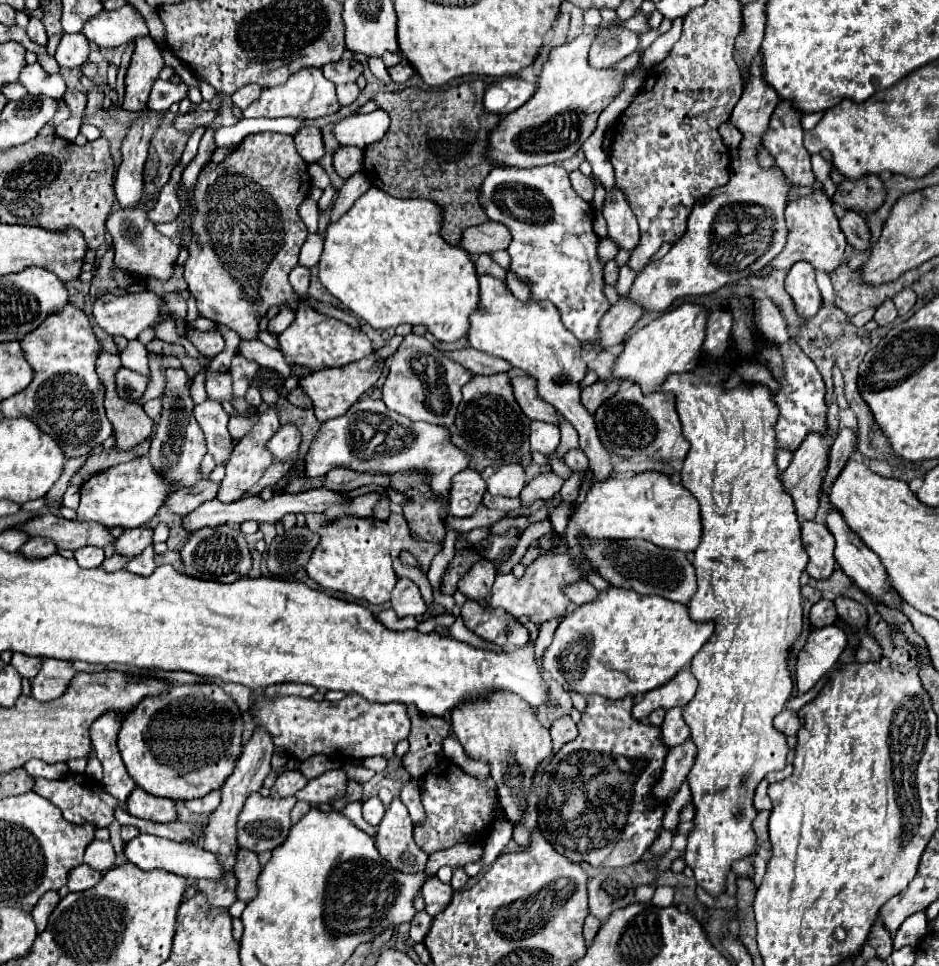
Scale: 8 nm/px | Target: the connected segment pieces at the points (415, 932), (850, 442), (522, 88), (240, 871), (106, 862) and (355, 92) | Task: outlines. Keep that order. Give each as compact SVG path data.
M418 911L412 919L412 927L410 927L410 939L414 943L422 943L428 929L430 929L430 923L432 923L432 917L426 913L426 911Z
M842 427L840 433L838 433L838 437L834 439L834 445L832 445L832 451L830 451L830 465L828 465L826 481L822 485L822 499L820 499L818 521L824 521L824 515L826 515L826 497L828 497L828 491L832 487L832 481L840 475L840 471L846 465L846 461L856 451L856 437L858 437L858 433L854 429Z
M508 77L508 79L500 81L500 87L504 91L508 91L508 95L510 95L510 101L502 109L502 113L516 111L518 107L522 107L536 93L536 83L528 83L528 81L520 79L520 77Z
M238 849L236 865L234 865L234 875L238 879L238 887L236 887L238 899L250 901L256 897L256 879L260 871L262 865L258 861L258 855L248 849Z
M92 841L84 853L84 863L104 873L114 867L114 849L110 841Z
M356 83L338 85L338 87L336 87L336 91L338 91L338 101L340 101L342 105L350 105L350 103L354 103L354 101L356 101L356 97L360 95L360 87L358 87Z

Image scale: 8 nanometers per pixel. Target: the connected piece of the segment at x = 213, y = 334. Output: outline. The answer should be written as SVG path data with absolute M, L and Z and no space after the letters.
M186 331L184 339L192 341L192 345L208 359L224 351L224 339L218 331Z

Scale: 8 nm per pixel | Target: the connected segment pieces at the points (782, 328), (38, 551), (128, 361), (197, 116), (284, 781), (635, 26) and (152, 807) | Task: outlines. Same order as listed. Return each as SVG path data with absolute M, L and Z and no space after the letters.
M758 299L754 307L756 307L756 327L766 341L770 343L790 341L784 317L770 299Z
M32 537L32 539L20 549L20 553L24 553L26 557L48 557L48 555L52 555L52 553L56 553L56 551L58 551L56 545L50 543L48 539L44 539L44 537Z
M134 339L134 341L130 341L128 347L122 351L120 359L122 359L122 365L124 365L126 369L136 371L136 373L148 377L148 381L150 381L150 369L148 369L148 357L146 357L146 355L148 355L146 347L144 347L138 339Z
M190 111L188 115L176 117L176 129L178 131L194 131L196 127L206 127L218 117L216 111Z
M284 771L284 773L276 779L274 787L270 789L270 797L274 797L274 799L290 797L290 795L294 795L296 791L300 791L306 783L308 783L308 779L306 779L300 771Z
M636 13L634 17L630 17L630 19L626 19L626 21L618 21L616 25L618 25L618 27L624 27L624 29L628 29L628 31L634 31L634 33L638 33L638 35L644 35L644 33L650 31L650 25L648 25L648 19L644 17L644 13Z
M136 787L132 791L132 795L128 797L126 809L128 809L128 813L132 813L136 817L148 819L148 821L154 821L154 823L172 823L178 817L176 805L174 805L172 799L148 795L140 787Z

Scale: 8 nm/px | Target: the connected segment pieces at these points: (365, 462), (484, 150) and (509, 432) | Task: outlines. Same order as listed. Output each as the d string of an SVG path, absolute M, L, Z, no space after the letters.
M360 399L346 411L346 415L322 423L306 455L306 475L326 475L336 467L386 475L416 471L424 475L430 491L444 505L448 503L452 477L470 467L470 457L458 449L450 437L450 429L446 427L410 421L392 413L382 401Z
M470 81L450 89L422 91L408 87L400 93L378 93L374 101L384 111L388 111L392 119L392 129L388 131L388 135L384 135L380 143L372 143L372 147L364 151L364 175L374 187L380 187L392 197L430 199L434 203L440 203L440 207L444 207L444 239L448 239L448 243L456 247L462 241L464 229L490 221L478 201L478 191L486 175L492 169L502 167L502 163L496 163L494 159L488 157L488 135L492 129L498 127L500 117L484 109L482 105L484 91L486 85L482 81Z
M510 371L496 375L474 375L462 387L462 403L456 415L456 431L466 439L468 445L486 453L486 457L516 463L528 453L528 427L530 419L520 411L510 385Z

